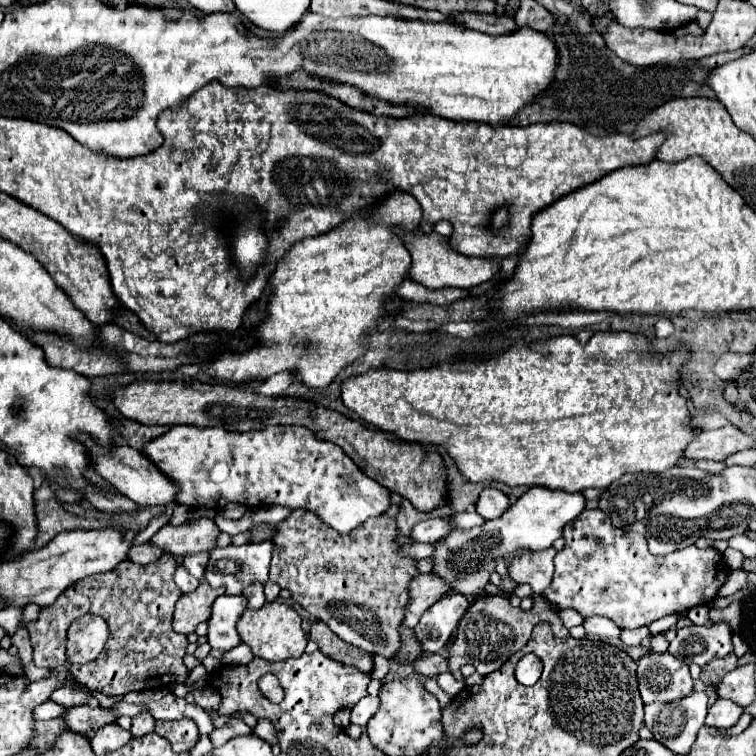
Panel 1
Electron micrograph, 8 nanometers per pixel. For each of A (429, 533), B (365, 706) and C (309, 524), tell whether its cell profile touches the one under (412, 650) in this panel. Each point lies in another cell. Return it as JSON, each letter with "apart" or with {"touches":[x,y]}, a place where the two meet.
{"A":"apart","B":"apart","C":{"touches":[400,642]}}

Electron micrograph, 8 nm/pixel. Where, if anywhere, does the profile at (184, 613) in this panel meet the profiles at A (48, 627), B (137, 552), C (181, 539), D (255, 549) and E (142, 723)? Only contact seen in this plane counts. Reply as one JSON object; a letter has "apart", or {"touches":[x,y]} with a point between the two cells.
{"A":{"touches":[172,618]},"B":"apart","C":"apart","D":{"touches":[215,587]},"E":"apart"}

